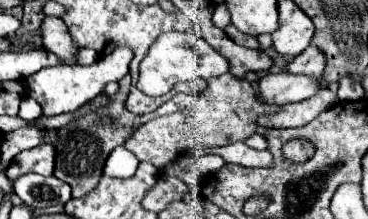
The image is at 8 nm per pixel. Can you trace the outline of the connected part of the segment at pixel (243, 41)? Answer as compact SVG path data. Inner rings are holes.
M232 23L224 29L226 31L226 35L234 41L234 43L238 43L238 45L244 45L244 47L252 47L252 49L258 49L260 45L258 45L258 41L256 41L256 37L250 37L250 35L246 35L246 33L242 33L242 31L238 31Z

